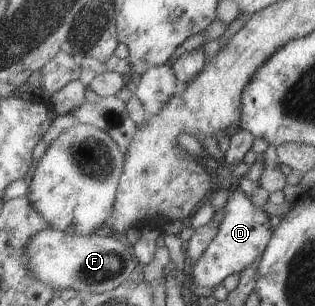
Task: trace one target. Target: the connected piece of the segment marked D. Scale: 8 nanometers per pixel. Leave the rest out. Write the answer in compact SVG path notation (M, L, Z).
M230 188L228 192L225 207L222 208L225 213L217 235L192 264L192 283L195 287L213 287L222 283L227 275L240 273L262 256L271 237L273 227L269 224L270 217L267 217L261 206L255 207L250 197L239 189Z

